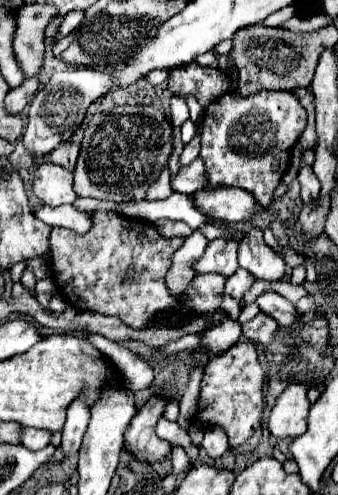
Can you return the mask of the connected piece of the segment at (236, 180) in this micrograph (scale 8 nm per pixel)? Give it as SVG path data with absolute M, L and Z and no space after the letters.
M236 91L214 99L202 119L202 159L206 163L208 181L212 185L242 187L252 191L258 203L274 215L272 231L278 245L290 247L286 223L276 217L274 191L288 169L288 149L298 141L306 127L306 109L292 91L258 91L248 97L238 97Z

